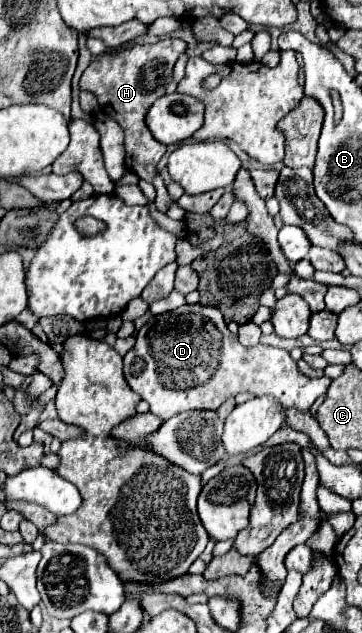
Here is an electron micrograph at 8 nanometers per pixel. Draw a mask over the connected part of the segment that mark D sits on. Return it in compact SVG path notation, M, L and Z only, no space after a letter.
M199 303L151 317L137 331L137 343L125 355L125 379L149 403L149 411L163 421L181 411L217 409L225 399L239 393L271 395L283 409L309 411L331 385L331 379L325 375L317 379L303 375L285 349L261 343L243 347L237 335L227 329L221 311Z

